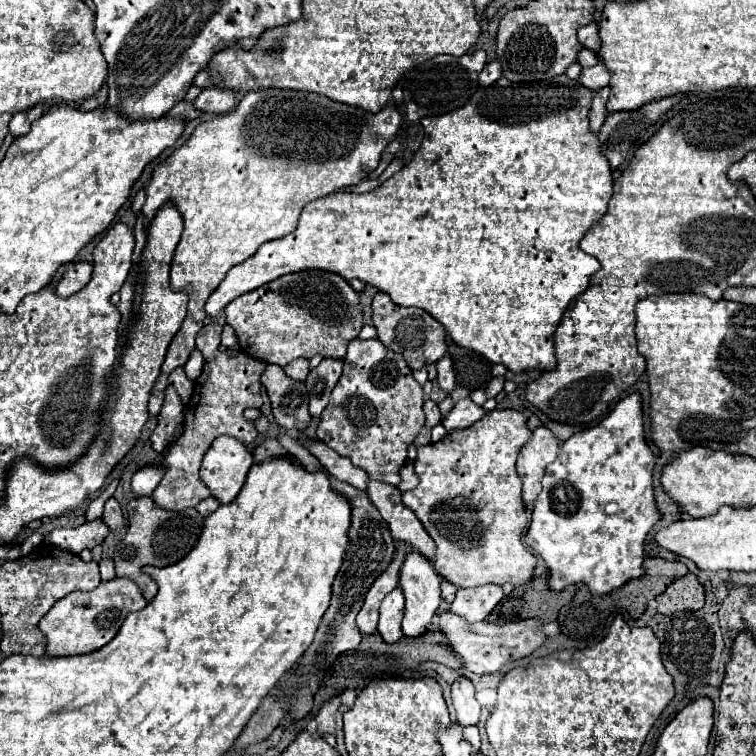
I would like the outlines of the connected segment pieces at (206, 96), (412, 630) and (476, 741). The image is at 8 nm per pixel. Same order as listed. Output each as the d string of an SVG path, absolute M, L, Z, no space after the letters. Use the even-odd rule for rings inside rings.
M203 88L203 92L195 100L195 108L213 114L229 112L237 102L237 92L221 90L221 88Z
M409 550L399 584L405 594L403 634L409 638L423 636L429 630L441 600L439 576L421 552Z
M467 726L463 728L463 734L465 734L465 740L473 746L473 750L477 752L479 746L481 746L481 738L479 738L479 728L477 726Z

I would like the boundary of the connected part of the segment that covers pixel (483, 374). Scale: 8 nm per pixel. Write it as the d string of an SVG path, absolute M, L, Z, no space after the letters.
M447 340L447 346L449 346L449 356L453 358L455 364L457 384L467 390L485 388L487 382L491 380L491 362L471 350L453 344L451 340Z

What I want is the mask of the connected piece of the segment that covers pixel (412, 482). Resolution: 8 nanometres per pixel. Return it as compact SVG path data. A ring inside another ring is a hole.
M409 460L403 468L401 468L401 482L397 484L397 488L401 490L401 492L405 492L405 490L413 490L415 486L417 486L417 476L415 476L415 472L413 472L413 462Z

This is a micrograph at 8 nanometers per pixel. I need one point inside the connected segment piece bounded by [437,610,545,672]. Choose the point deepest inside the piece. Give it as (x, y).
(489, 646)

